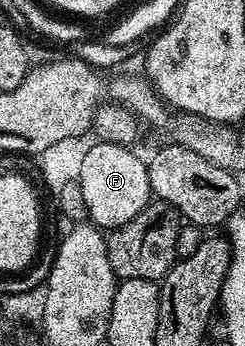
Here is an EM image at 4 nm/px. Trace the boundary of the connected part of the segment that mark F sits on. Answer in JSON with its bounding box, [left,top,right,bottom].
[77,140,152,228]

